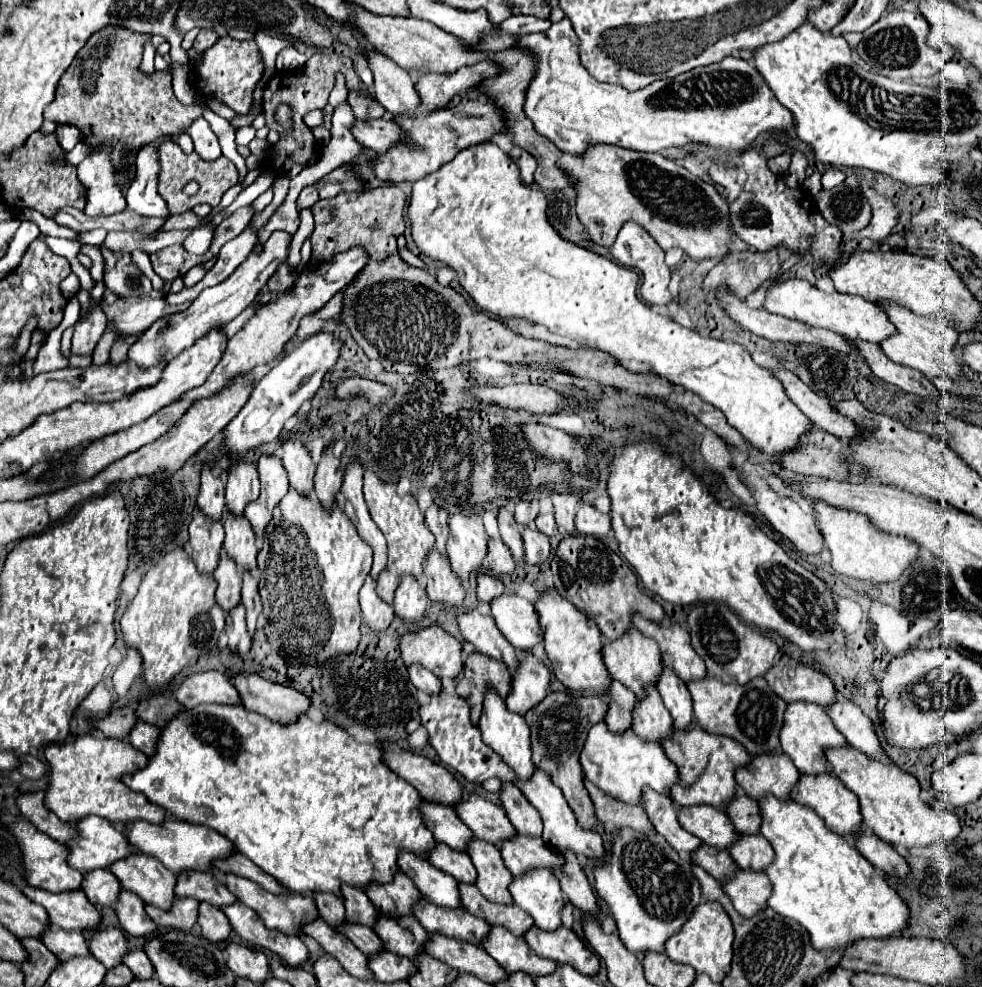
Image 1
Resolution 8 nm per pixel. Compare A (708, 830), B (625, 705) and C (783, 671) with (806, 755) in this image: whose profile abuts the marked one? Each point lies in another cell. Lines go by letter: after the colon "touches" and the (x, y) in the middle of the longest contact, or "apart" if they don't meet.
A: apart
B: apart
C: touches (809, 701)

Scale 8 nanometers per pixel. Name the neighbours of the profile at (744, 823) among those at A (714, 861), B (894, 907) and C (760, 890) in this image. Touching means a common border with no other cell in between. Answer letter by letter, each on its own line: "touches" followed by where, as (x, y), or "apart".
A: apart
B: touches (760, 817)
C: apart

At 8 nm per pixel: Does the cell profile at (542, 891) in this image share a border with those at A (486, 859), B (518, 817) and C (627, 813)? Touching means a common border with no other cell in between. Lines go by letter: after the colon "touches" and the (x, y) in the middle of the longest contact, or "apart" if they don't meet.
A: touches (510, 892)
B: apart
C: apart

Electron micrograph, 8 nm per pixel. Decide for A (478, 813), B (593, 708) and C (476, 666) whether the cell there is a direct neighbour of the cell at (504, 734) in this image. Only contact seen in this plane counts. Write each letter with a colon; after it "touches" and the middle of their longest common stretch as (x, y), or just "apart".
A: apart
B: touches (530, 742)
C: touches (483, 701)

